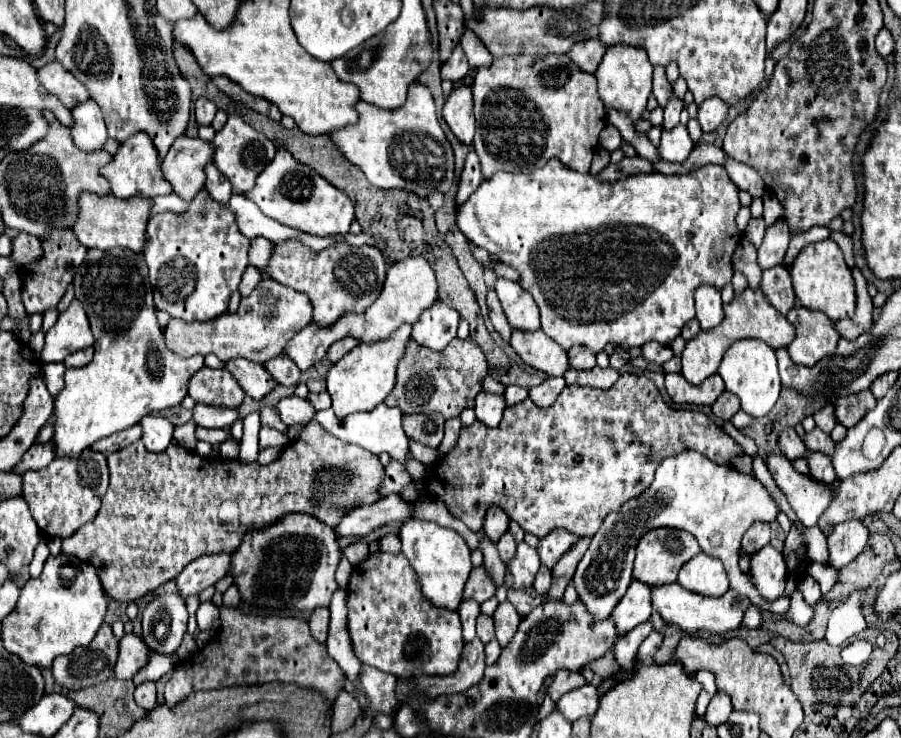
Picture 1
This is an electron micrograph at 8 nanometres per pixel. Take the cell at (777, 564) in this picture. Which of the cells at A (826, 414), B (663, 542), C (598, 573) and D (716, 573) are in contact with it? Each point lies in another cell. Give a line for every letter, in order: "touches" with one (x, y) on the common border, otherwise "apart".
A: apart
B: apart
C: touches (752, 583)
D: apart

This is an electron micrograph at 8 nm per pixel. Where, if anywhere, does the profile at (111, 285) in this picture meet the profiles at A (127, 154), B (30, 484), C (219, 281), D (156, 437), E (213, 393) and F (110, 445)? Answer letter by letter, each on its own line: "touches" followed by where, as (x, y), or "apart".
A: apart
B: touches (74, 457)
C: touches (149, 281)
D: touches (148, 414)
E: touches (191, 377)
F: touches (112, 433)

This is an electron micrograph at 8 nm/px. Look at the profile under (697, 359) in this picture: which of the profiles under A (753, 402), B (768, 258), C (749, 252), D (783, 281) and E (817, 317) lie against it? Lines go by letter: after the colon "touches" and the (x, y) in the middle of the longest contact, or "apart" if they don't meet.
A: touches (742, 339)
B: apart
C: touches (753, 288)
D: touches (770, 303)
E: touches (794, 328)

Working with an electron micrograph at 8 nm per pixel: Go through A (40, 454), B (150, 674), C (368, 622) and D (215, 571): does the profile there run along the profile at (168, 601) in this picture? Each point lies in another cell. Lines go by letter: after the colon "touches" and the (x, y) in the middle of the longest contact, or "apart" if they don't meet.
A: apart
B: touches (163, 653)
C: apart
D: touches (180, 595)

